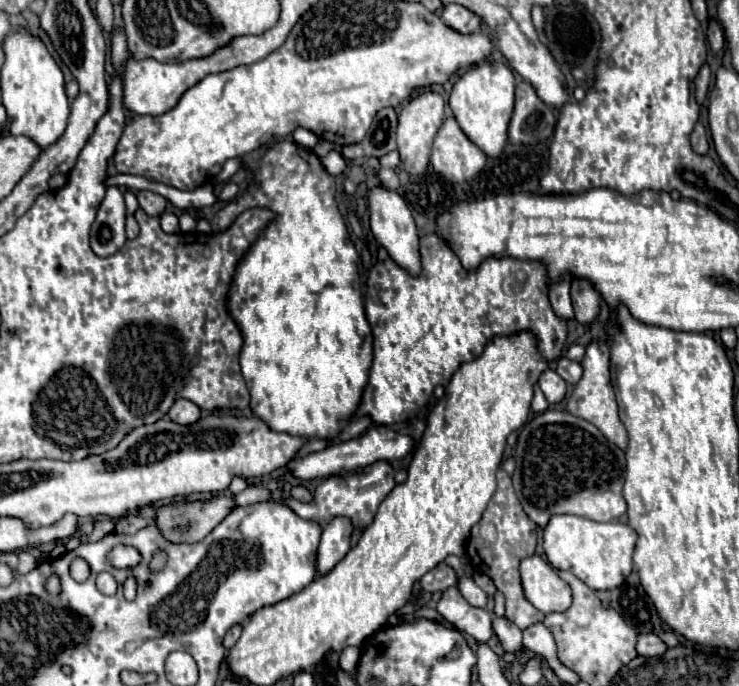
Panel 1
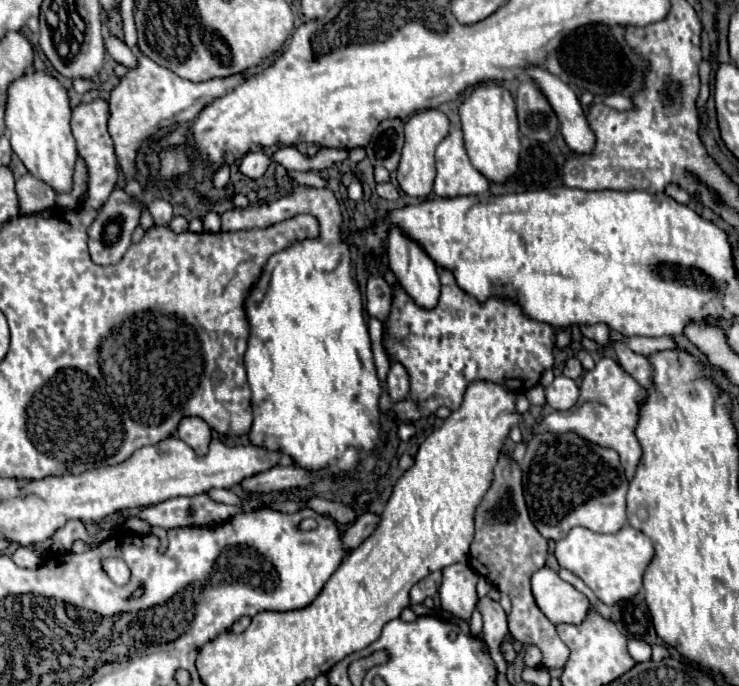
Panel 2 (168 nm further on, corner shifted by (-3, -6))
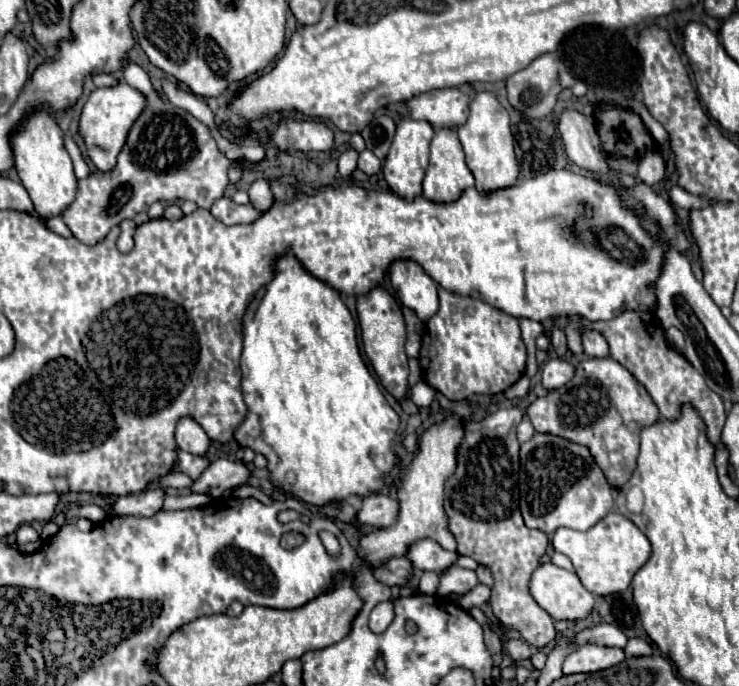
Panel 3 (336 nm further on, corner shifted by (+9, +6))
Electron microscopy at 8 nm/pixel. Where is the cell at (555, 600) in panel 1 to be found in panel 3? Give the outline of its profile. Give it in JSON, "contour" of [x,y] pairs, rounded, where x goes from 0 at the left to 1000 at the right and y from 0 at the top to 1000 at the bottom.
{"contour":[[[747,819],[723,831],[717,863],[750,904],[790,904],[804,886],[804,869],[788,854],[782,837]]]}

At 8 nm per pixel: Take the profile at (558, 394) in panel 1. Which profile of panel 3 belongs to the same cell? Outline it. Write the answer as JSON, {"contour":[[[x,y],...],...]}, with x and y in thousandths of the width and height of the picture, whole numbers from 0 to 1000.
{"contour":[[[742,525],[733,536],[733,560],[742,569],[752,569],[763,563],[777,548],[777,534],[766,525]]]}

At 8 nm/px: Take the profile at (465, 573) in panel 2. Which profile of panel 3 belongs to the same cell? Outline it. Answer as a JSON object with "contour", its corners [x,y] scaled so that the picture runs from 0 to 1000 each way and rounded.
{"contour":[[[574,784],[574,787],[566,787],[566,790],[560,790],[560,793],[552,796],[549,813],[558,819],[560,828],[598,834],[601,828],[606,828],[609,822],[617,819],[620,808],[601,802],[601,799],[598,799],[590,787],[585,787],[585,784]]]}

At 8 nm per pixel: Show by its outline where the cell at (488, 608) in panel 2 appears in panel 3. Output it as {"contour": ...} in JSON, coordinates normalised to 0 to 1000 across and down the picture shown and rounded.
{"contour":[[[620,822],[606,825],[601,834],[595,834],[595,854],[593,866],[595,869],[612,869],[612,866],[631,866],[647,851],[644,834],[633,828],[622,828]]]}

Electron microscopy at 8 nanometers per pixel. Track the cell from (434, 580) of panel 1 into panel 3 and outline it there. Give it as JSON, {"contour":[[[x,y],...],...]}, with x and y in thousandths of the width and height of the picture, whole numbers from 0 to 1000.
{"contour":[[[528,813],[517,825],[506,825],[503,837],[522,854],[547,854],[558,840],[558,822],[549,813]]]}

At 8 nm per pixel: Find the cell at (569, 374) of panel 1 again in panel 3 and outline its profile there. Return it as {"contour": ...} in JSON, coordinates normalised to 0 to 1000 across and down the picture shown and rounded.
{"contour":[[[750,475],[747,478],[747,484],[744,484],[744,499],[747,499],[747,507],[752,510],[752,516],[755,519],[763,519],[766,516],[766,490],[763,490],[763,481],[758,481],[755,475]]]}

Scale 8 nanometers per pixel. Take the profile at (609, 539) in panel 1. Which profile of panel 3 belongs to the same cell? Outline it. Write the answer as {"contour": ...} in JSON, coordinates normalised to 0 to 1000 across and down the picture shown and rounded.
{"contour":[[[828,743],[823,752],[817,752],[806,767],[801,767],[793,776],[782,776],[771,770],[752,773],[747,793],[755,805],[766,808],[774,816],[777,831],[788,845],[788,851],[793,854],[793,860],[809,869],[844,863],[853,854],[858,837],[880,813],[880,790],[874,778],[866,776],[855,758],[850,758],[834,743]]]}

